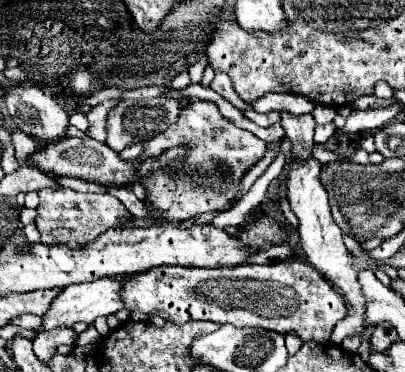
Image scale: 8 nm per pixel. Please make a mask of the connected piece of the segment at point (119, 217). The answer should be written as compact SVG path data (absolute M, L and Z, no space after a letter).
M40 190L40 206L36 226L42 234L44 244L68 244L74 250L92 242L106 228L122 228L128 226L124 220L128 210L122 206L118 198L110 194L82 194L76 190Z

